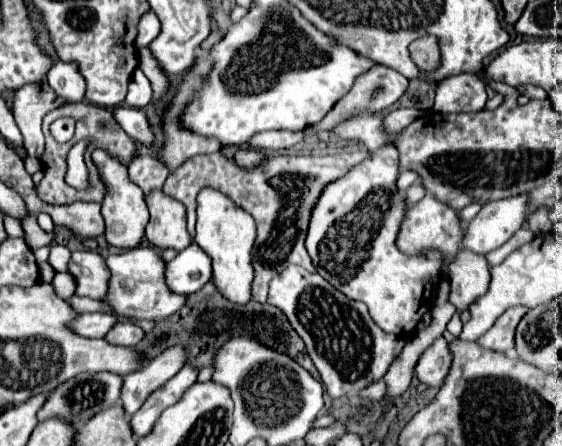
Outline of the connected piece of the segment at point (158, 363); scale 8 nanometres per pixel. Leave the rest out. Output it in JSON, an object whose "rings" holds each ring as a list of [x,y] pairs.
{"rings":[[[174,345],[172,349],[166,349],[164,353],[160,353],[160,357],[152,359],[148,365],[144,365],[138,371],[132,371],[124,377],[124,385],[122,385],[122,405],[124,405],[124,413],[134,415],[144,399],[160,389],[170,377],[174,377],[186,363],[186,353],[180,345]]]}

